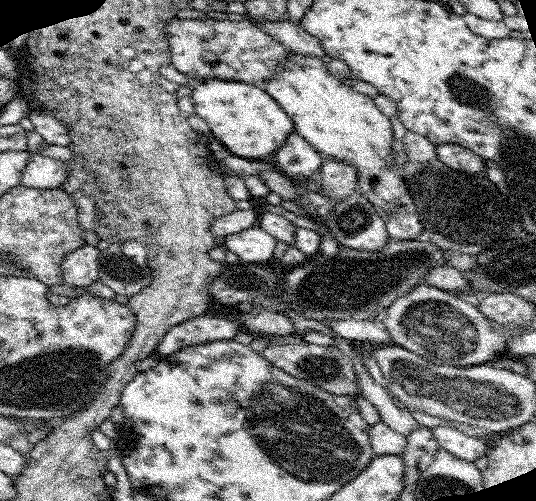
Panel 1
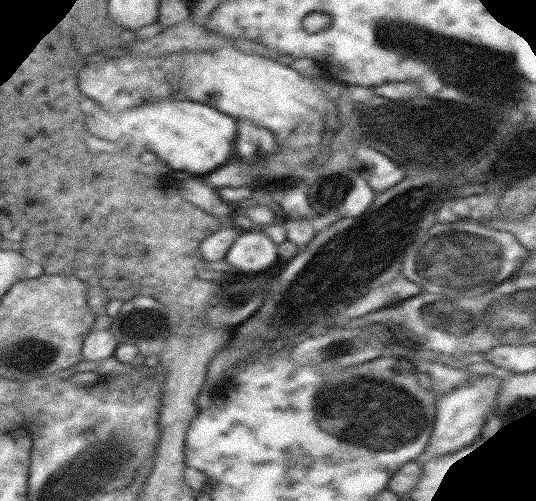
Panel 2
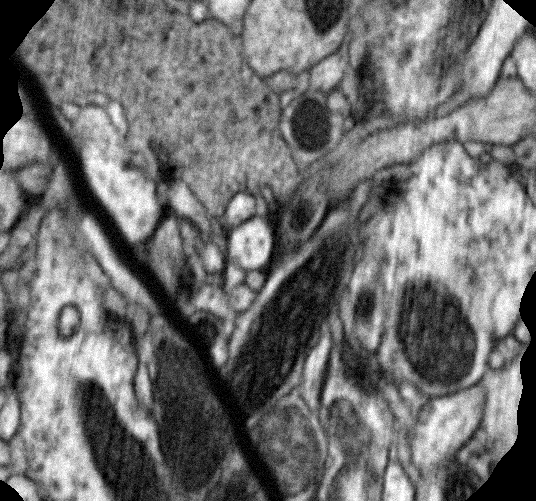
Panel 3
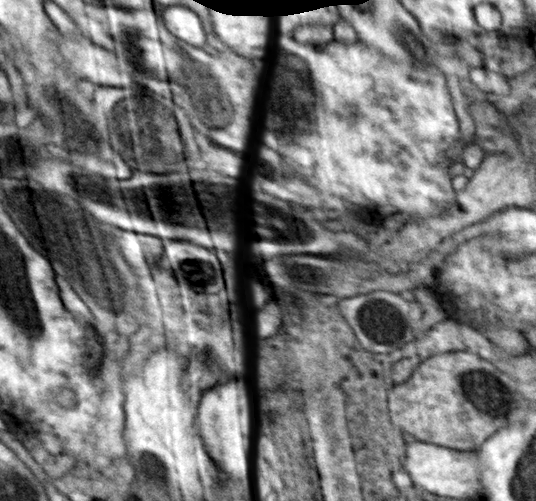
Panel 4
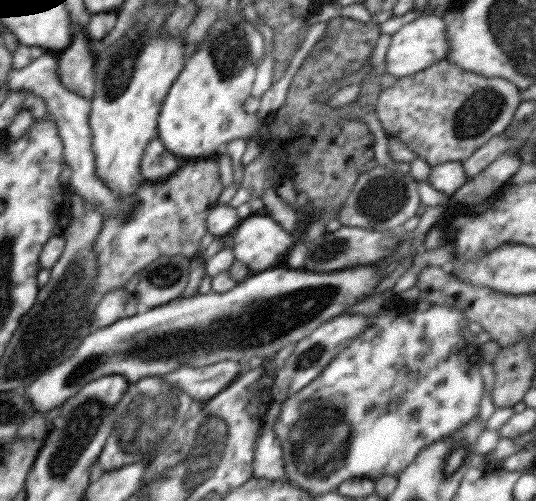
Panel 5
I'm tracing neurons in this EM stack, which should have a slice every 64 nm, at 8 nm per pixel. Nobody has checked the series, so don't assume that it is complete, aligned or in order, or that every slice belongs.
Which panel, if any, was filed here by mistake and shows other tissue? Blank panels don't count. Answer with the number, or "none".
none

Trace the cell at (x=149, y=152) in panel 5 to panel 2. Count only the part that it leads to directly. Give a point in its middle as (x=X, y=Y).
(x=253, y=142)

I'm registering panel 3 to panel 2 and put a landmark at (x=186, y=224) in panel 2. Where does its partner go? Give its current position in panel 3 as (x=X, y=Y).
(x=213, y=184)

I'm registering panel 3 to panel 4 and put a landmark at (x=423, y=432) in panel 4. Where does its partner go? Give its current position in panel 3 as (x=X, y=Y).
(x=251, y=25)

